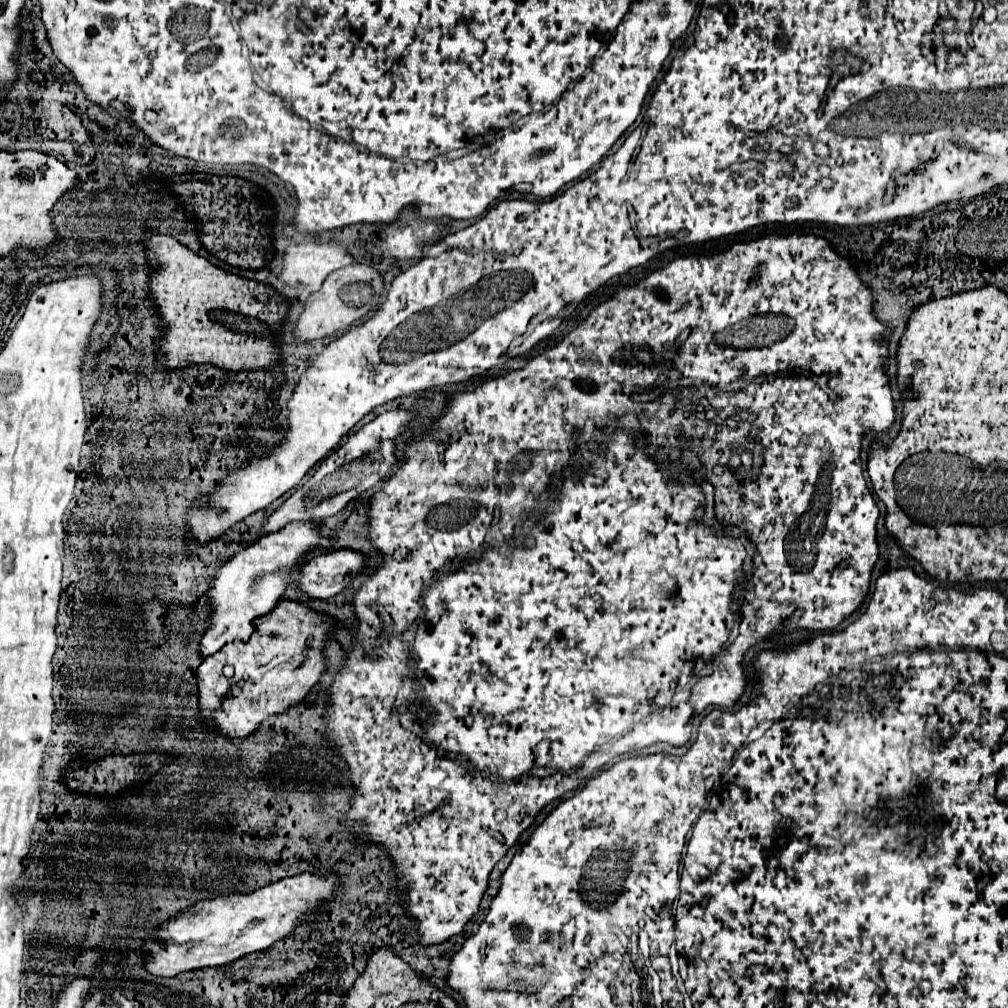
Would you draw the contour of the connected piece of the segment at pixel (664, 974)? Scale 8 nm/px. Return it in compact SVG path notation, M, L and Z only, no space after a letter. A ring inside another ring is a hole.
M660 970L658 972L661 978L660 992L663 1001L683 1001L683 997L677 988L672 973L670 970Z

